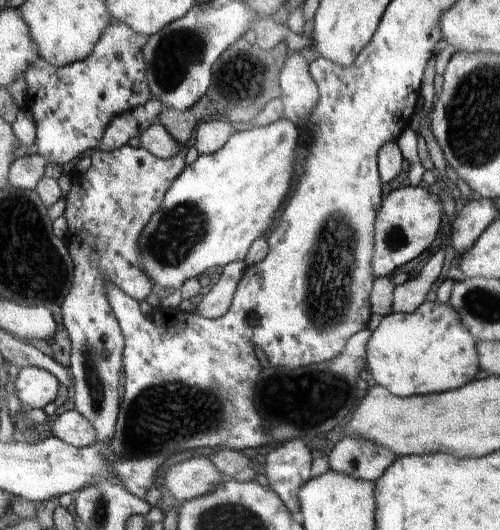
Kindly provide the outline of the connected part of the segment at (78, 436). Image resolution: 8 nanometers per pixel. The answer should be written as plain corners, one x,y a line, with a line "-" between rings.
78,411
61,414
50,429
54,437
76,448
87,447
97,442
94,425
91,425

